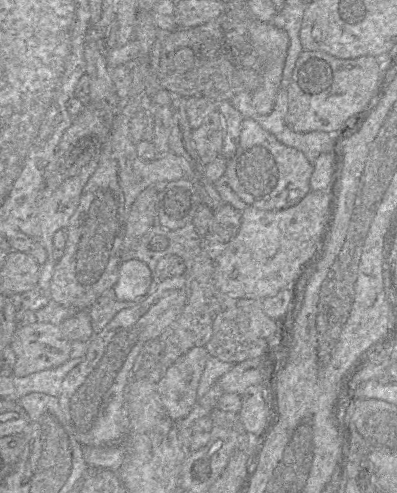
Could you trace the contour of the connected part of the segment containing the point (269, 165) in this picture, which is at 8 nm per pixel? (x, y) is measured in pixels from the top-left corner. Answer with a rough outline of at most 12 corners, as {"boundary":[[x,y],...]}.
{"boundary":[[244,118],[225,182],[248,206],[282,210],[314,166]]}

